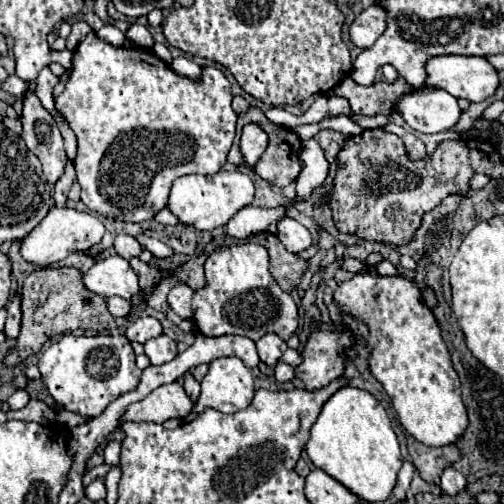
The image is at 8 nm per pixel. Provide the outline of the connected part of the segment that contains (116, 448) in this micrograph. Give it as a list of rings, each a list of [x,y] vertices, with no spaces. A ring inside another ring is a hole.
[[[111,441],[104,449],[105,463],[110,466],[118,466],[120,462],[121,443]]]

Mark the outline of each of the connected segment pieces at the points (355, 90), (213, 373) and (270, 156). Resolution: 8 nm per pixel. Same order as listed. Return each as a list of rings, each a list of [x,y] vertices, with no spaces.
[[[349,76],[343,82],[339,82],[333,90],[337,96],[345,96],[349,100],[353,114],[363,116],[377,116],[377,114],[389,116],[391,112],[395,112],[395,104],[405,94],[415,92],[415,88],[409,86],[403,78],[397,78],[395,82],[383,80],[371,86],[359,86]]]
[[[217,358],[211,362],[209,372],[201,382],[201,396],[197,398],[197,404],[183,422],[191,422],[205,408],[239,412],[251,404],[253,392],[253,376],[239,358]]]
[[[251,106],[247,112],[243,112],[243,114],[238,117],[236,135],[231,150],[229,150],[229,158],[227,158],[229,164],[233,164],[233,166],[239,166],[239,164],[241,164],[241,152],[239,148],[241,128],[243,128],[245,124],[249,124],[249,122],[257,122],[257,124],[259,124],[267,134],[269,134],[269,146],[267,146],[265,154],[259,158],[259,162],[257,162],[257,166],[255,166],[253,170],[255,170],[263,180],[267,180],[269,184],[279,186],[279,188],[289,186],[291,182],[295,182],[295,178],[299,176],[299,172],[301,172],[301,168],[303,168],[303,162],[301,162],[301,158],[299,158],[301,140],[299,140],[299,136],[297,136],[293,130],[283,128],[283,126],[277,126],[277,124],[273,124],[271,120],[267,120],[265,112],[263,112],[261,108],[257,108],[257,106]]]

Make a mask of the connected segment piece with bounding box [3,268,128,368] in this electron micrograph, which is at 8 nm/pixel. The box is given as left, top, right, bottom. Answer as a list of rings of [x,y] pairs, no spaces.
[[[41,268],[29,274],[21,290],[21,310],[21,334],[17,336],[15,348],[11,348],[3,358],[3,364],[9,368],[21,364],[31,354],[37,354],[47,340],[59,334],[73,330],[100,331],[119,328],[128,322],[128,316],[113,317],[109,313],[105,298],[83,288],[83,276],[77,268]]]

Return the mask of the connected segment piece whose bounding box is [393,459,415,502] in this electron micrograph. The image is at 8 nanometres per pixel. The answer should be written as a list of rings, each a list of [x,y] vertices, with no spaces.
[[[403,459],[403,465],[398,473],[397,484],[393,490],[394,496],[398,501],[402,502],[406,498],[406,491],[410,487],[413,475],[415,472],[415,467],[411,462]]]

